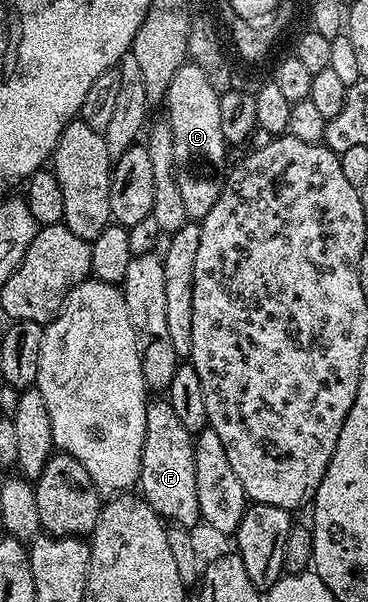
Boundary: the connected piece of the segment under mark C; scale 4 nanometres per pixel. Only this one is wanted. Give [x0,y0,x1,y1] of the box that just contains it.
[166,61,230,221]

